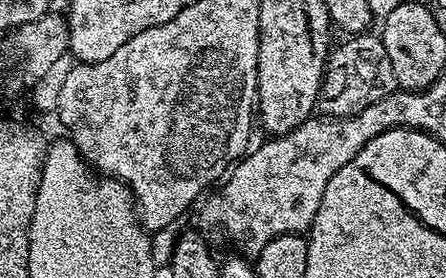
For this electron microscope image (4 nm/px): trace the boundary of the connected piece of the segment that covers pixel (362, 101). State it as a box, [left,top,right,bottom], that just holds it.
[316,34,396,118]

